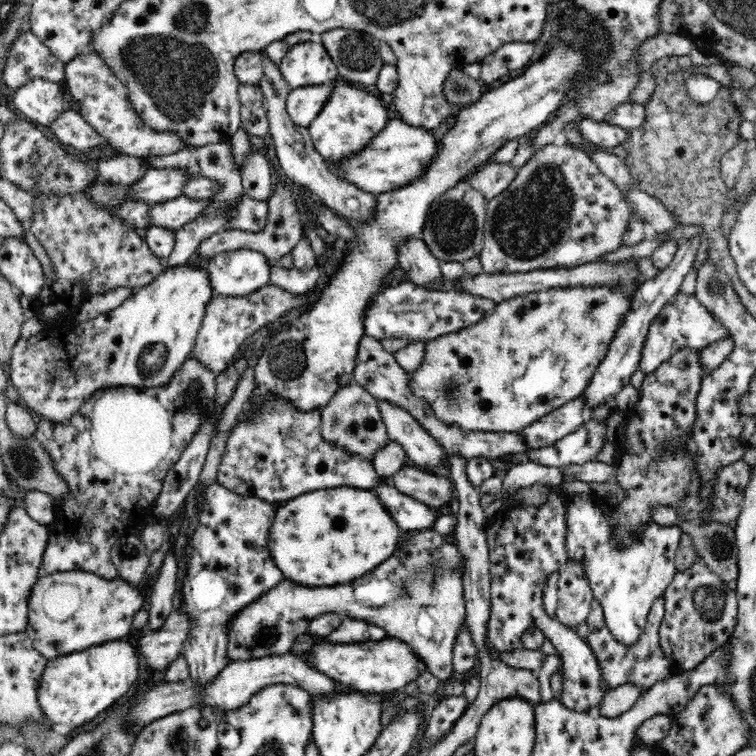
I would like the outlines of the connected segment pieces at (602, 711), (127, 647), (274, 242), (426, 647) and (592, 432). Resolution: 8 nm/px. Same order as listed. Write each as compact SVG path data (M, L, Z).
M631 684L618 686L614 690L606 691L602 696L602 702L594 708L593 714L602 718L616 718L626 712L642 697L639 688Z
M120 639L48 660L37 692L37 700L46 717L52 724L66 724L73 729L116 706L138 680L139 653L136 645Z
M278 184L277 188L273 192L273 195L269 198L269 216L266 226L257 231L245 231L245 230L222 230L216 234L206 238L199 248L200 256L202 258L212 258L215 254L228 249L249 248L256 249L258 252L264 253L271 261L277 261L286 254L291 254L292 249L301 240L301 220L296 211L296 205L292 199L292 193L283 186Z
M434 529L412 533L395 554L379 568L356 578L350 584L337 584L329 587L313 587L297 583L284 577L274 588L270 588L259 599L247 604L230 617L227 624L227 658L232 661L248 661L272 655L283 655L292 651L296 637L308 634L311 620L320 614L338 614L342 618L361 620L383 628L388 637L396 637L412 645L416 655L426 668L441 682L451 681L456 674L453 669L453 650L466 622L466 601L462 576L466 567L465 557L458 545L448 535L438 534Z
M586 420L573 434L554 442L552 446L530 449L527 453L530 463L542 466L566 467L582 465L590 461L604 446L606 423L602 425Z

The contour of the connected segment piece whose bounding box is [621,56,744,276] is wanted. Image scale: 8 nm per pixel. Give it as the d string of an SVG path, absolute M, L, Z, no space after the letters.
M664 56L658 58L651 66L650 75L656 80L656 88L643 106L645 115L640 126L627 129L627 139L621 144L626 151L623 158L624 166L628 169L633 184L644 194L655 198L667 212L674 217L676 225L680 227L702 227L707 240L708 260L716 264L715 268L724 268L728 276L732 276L732 264L728 264L728 244L724 244L726 236L716 232L722 224L725 202L729 192L728 185L720 174L721 158L728 152L736 141L740 140L739 126L744 118L730 98L728 89L722 88L718 94L706 104L700 104L690 98L685 86L686 74L678 65L678 56Z

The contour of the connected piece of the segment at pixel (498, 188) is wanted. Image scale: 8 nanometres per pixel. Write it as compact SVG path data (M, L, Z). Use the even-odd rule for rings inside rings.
M488 162L482 165L476 172L472 172L466 179L472 186L478 189L487 201L500 196L510 184L519 168L512 163L496 164Z

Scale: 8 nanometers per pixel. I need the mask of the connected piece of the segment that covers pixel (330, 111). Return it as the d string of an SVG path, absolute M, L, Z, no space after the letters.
M339 82L330 100L324 104L322 112L307 126L309 135L320 156L329 164L338 166L352 156L364 152L368 144L388 126L390 122L388 109L372 89L365 89L346 82Z

